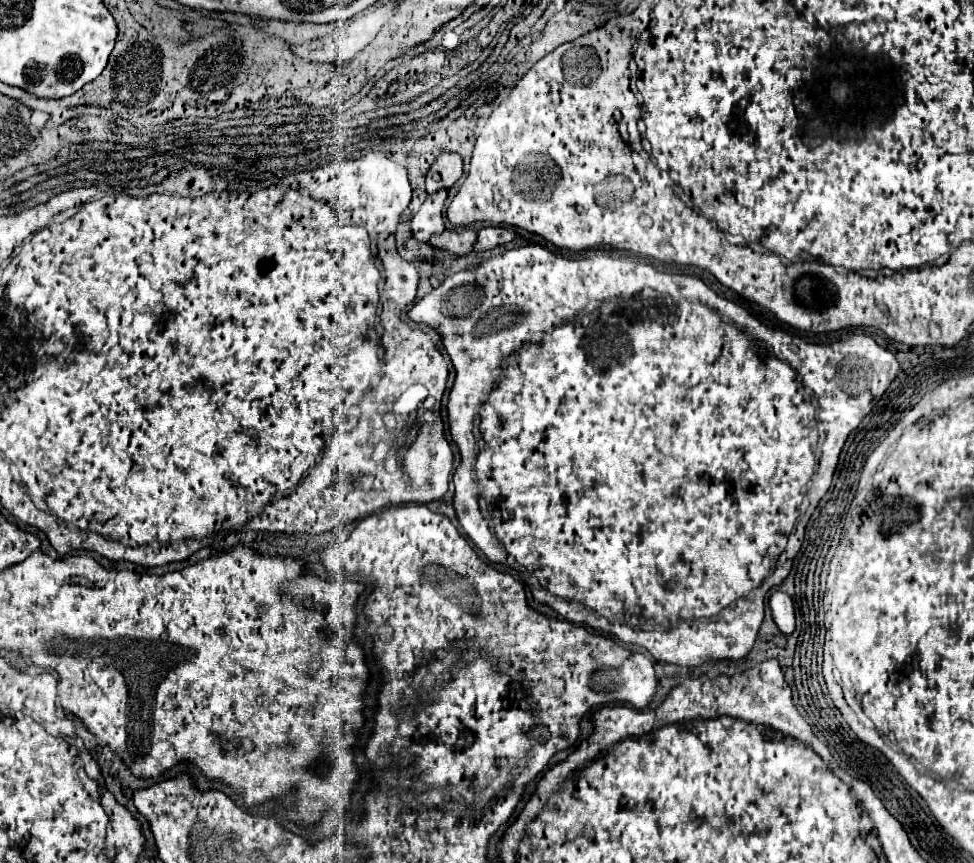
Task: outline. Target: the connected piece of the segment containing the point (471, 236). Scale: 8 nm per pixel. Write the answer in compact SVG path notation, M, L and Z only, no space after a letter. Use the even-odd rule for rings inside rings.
M453 228L453 230L445 230L441 236L433 236L431 240L433 242L429 242L429 244L435 248L447 250L457 256L467 256L473 250L477 232L473 232L469 228Z

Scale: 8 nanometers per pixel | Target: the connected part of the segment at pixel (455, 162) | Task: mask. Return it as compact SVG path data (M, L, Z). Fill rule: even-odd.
M441 152L435 164L427 174L427 194L433 194L441 188L453 188L455 182L463 176L463 160L455 152Z

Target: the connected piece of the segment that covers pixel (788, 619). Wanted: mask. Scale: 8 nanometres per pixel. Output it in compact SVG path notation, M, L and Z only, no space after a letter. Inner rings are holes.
M775 590L771 594L769 606L771 606L771 614L773 614L773 620L775 620L777 628L783 634L791 634L795 630L795 614L793 614L793 602L791 602L791 598L785 592Z

